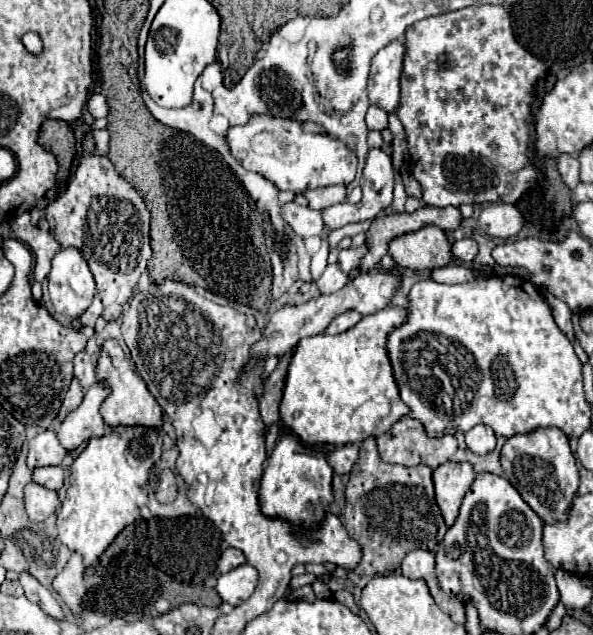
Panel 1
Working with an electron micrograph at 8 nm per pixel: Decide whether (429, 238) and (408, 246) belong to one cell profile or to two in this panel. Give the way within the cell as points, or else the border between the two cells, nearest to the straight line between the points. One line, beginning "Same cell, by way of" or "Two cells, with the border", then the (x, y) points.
Same cell, by way of (422, 250)

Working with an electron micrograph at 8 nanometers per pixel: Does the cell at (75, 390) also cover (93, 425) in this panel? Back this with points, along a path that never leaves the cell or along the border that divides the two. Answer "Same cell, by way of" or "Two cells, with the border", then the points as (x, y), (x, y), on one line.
Two cells, with the border (57, 423), (62, 422), (71, 411), (74, 411), (81, 405), (84, 392)

